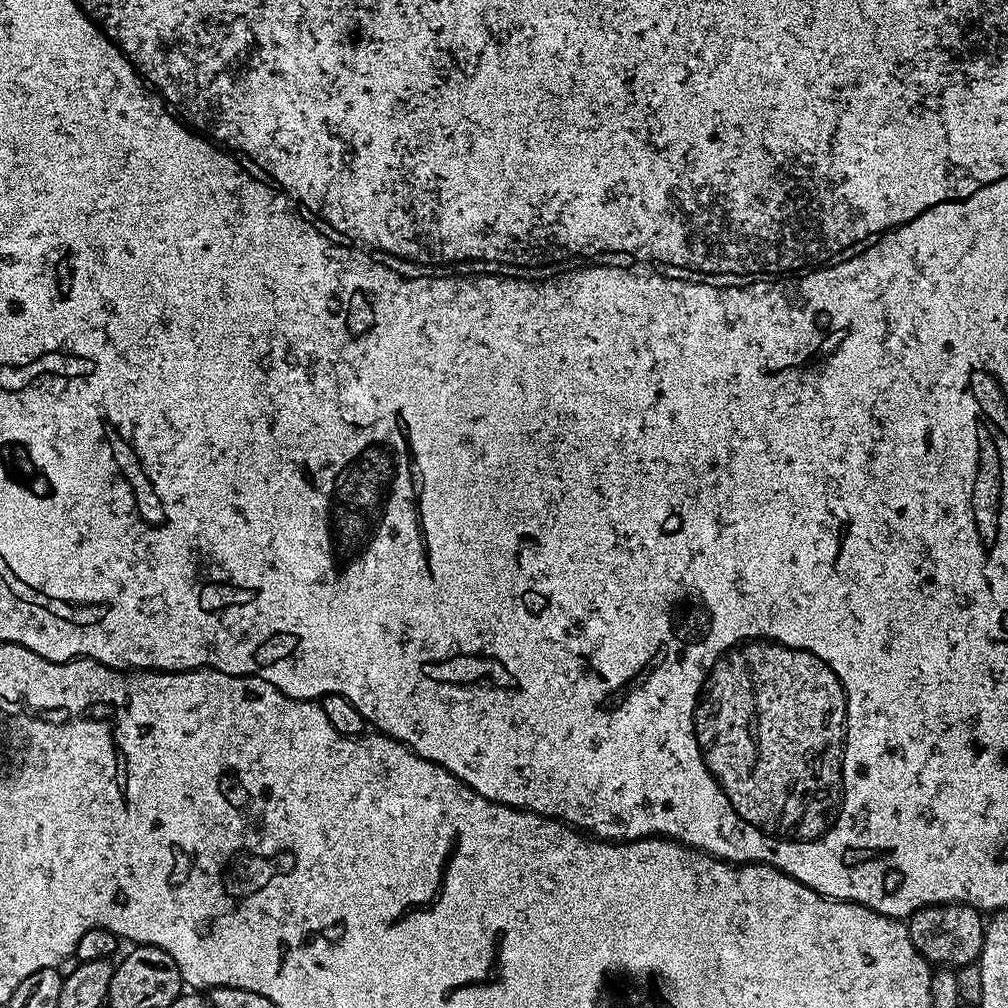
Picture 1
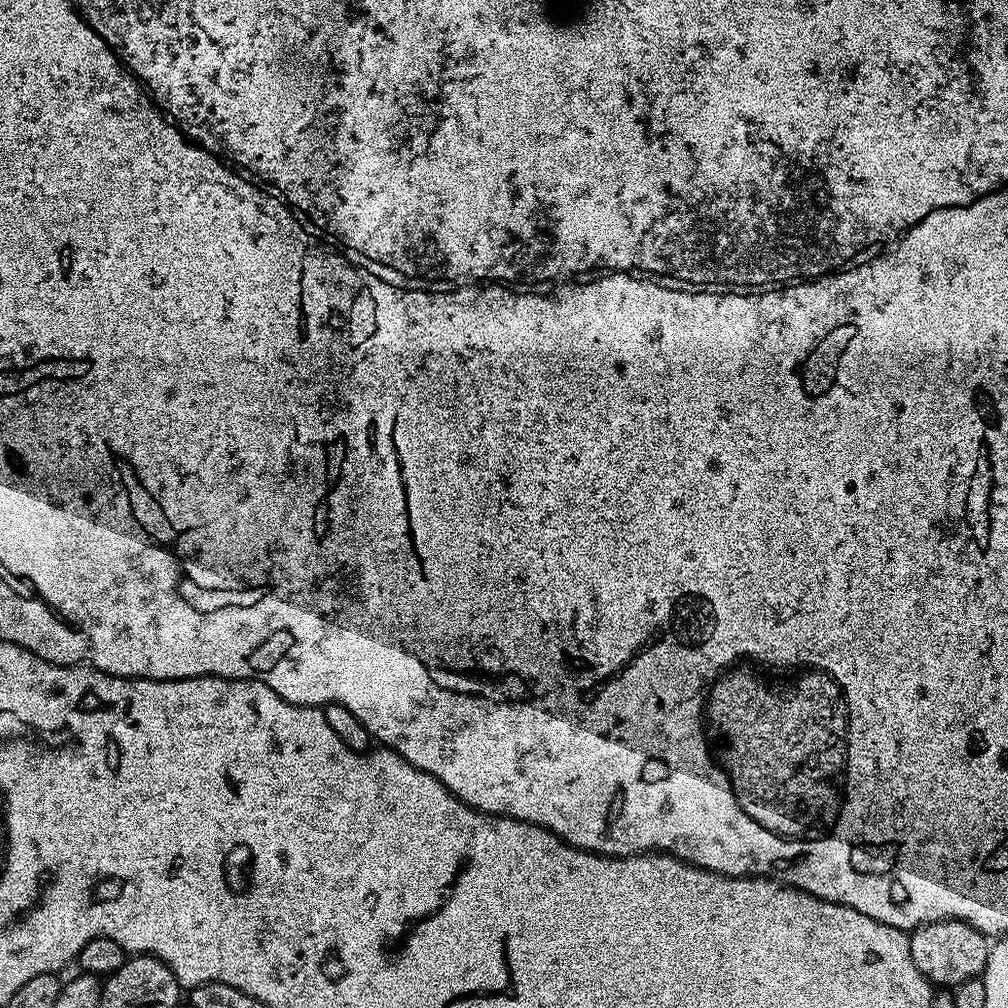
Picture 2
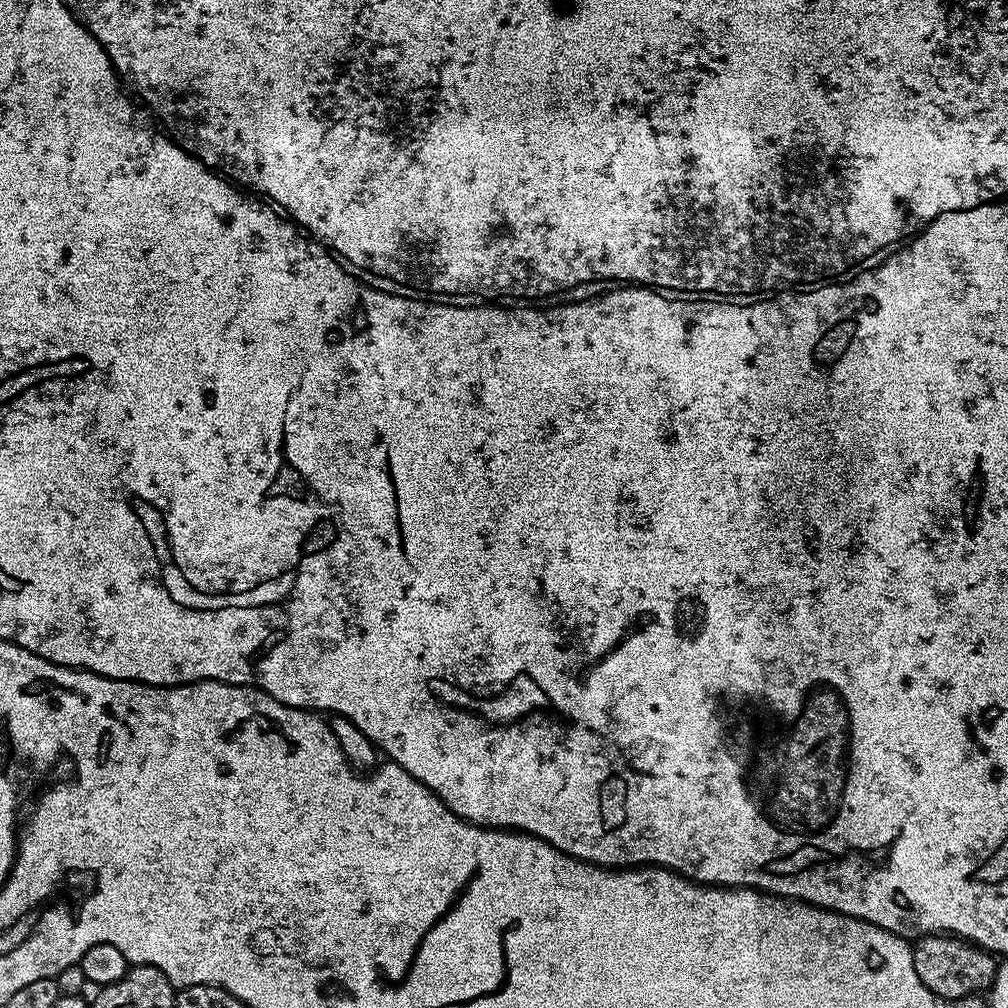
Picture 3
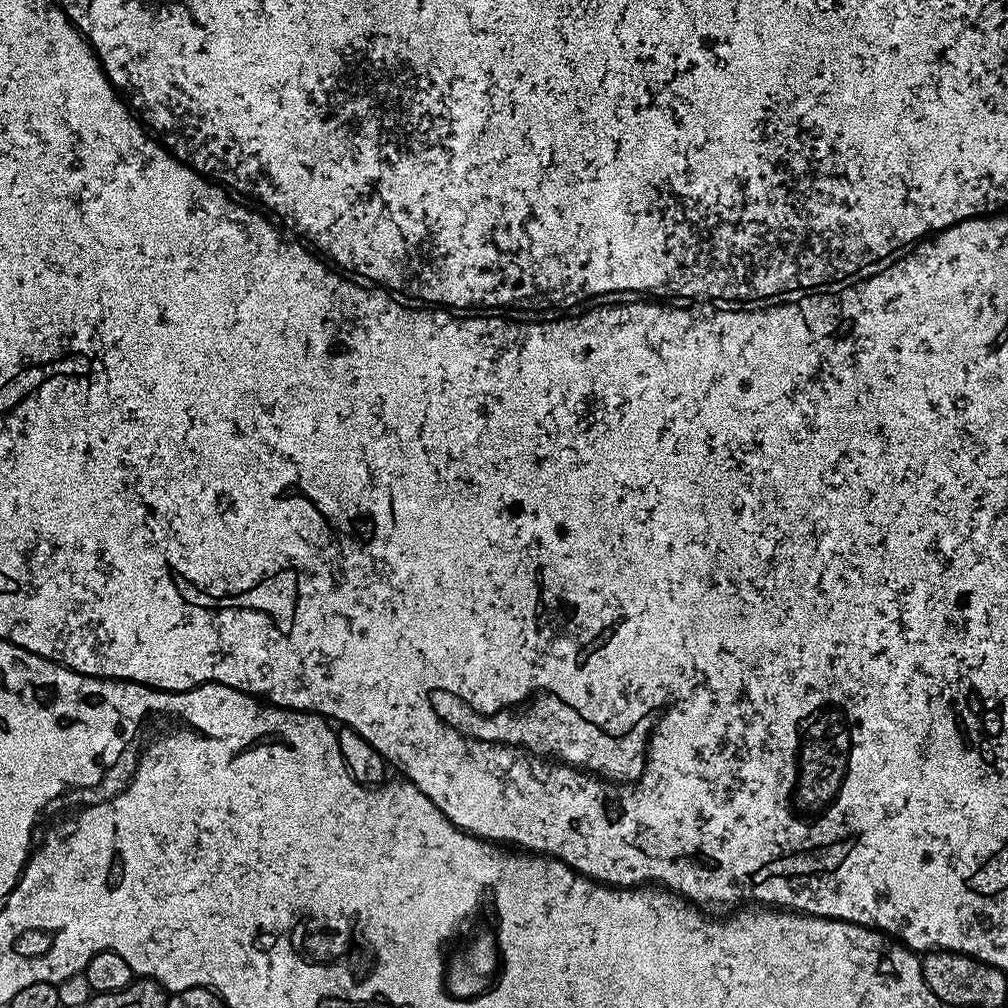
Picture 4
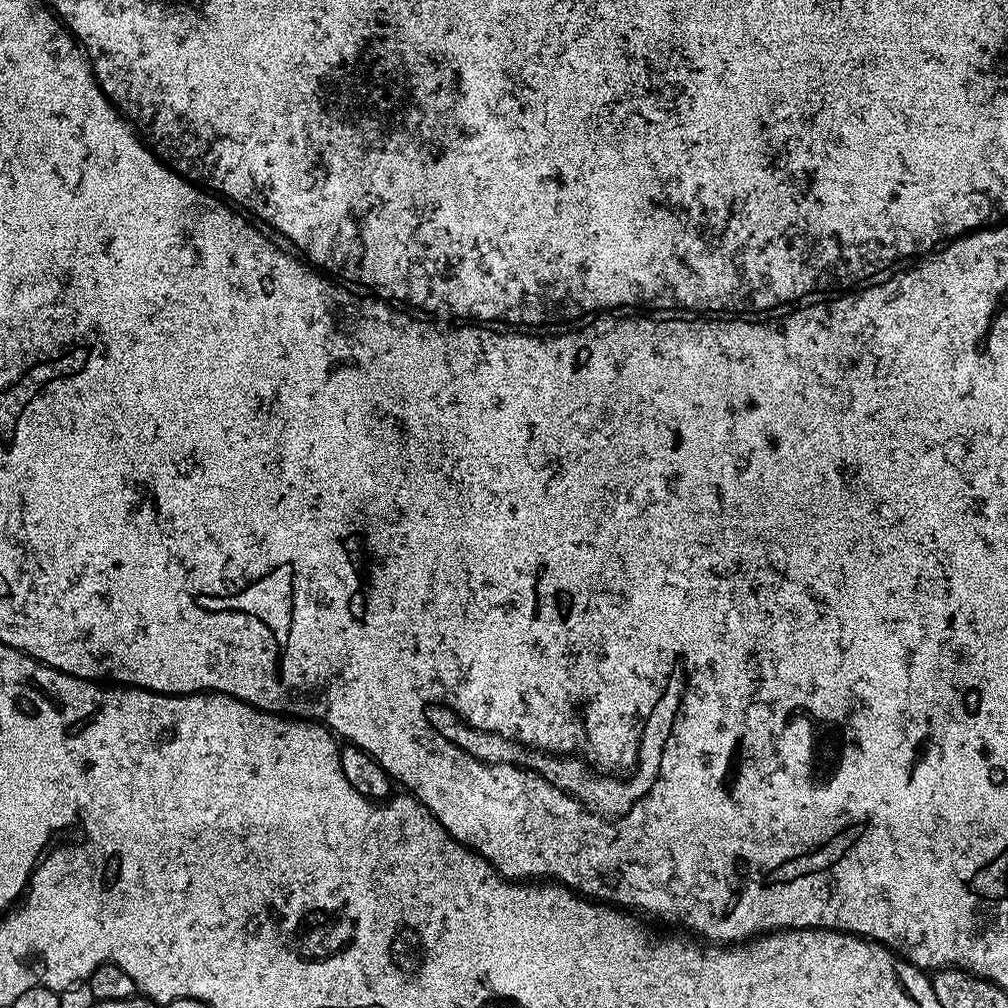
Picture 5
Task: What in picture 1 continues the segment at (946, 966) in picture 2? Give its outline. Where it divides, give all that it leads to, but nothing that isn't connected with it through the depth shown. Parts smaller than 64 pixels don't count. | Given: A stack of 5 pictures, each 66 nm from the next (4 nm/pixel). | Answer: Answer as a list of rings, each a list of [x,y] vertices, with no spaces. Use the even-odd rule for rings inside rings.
[[[931,904],[929,908],[920,908],[907,917],[906,923],[910,942],[914,942],[918,954],[922,954],[929,965],[959,970],[979,961],[986,927],[980,909],[971,908],[969,904]]]

